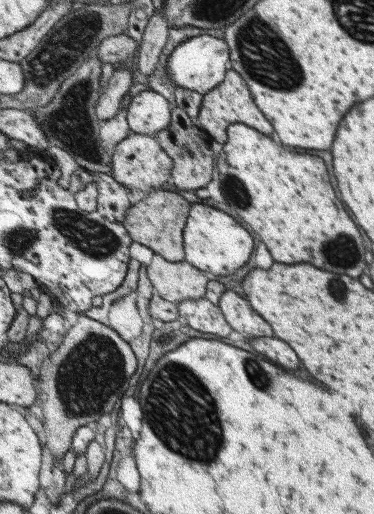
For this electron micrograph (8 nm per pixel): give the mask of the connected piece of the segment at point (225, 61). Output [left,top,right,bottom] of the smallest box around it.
[167,35,231,95]

